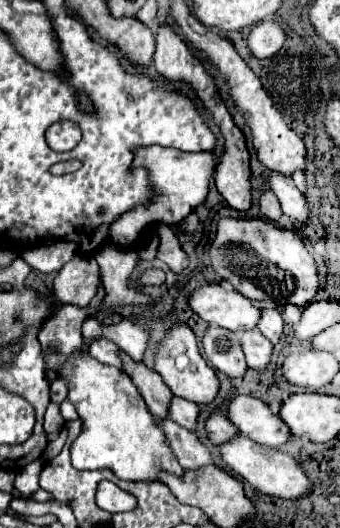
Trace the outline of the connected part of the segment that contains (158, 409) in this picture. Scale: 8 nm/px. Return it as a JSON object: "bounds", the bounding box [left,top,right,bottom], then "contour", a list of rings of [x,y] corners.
{"bounds":[121,352,171,418],"contour":[[[121,352],[121,362],[123,362],[123,372],[129,374],[133,384],[139,388],[149,412],[159,418],[167,418],[167,408],[171,400],[171,390],[167,384],[161,380],[157,372],[147,368],[143,362],[135,362],[131,356]]]}

